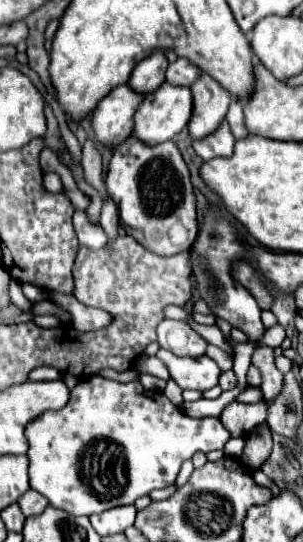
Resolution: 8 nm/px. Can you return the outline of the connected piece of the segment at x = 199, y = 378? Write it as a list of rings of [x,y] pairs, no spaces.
[[[160,349],[156,353],[158,359],[164,361],[164,365],[170,371],[170,377],[182,387],[182,389],[196,389],[196,391],[206,391],[212,389],[214,385],[218,385],[218,375],[220,369],[218,365],[202,355],[202,357],[178,357],[170,351]]]

